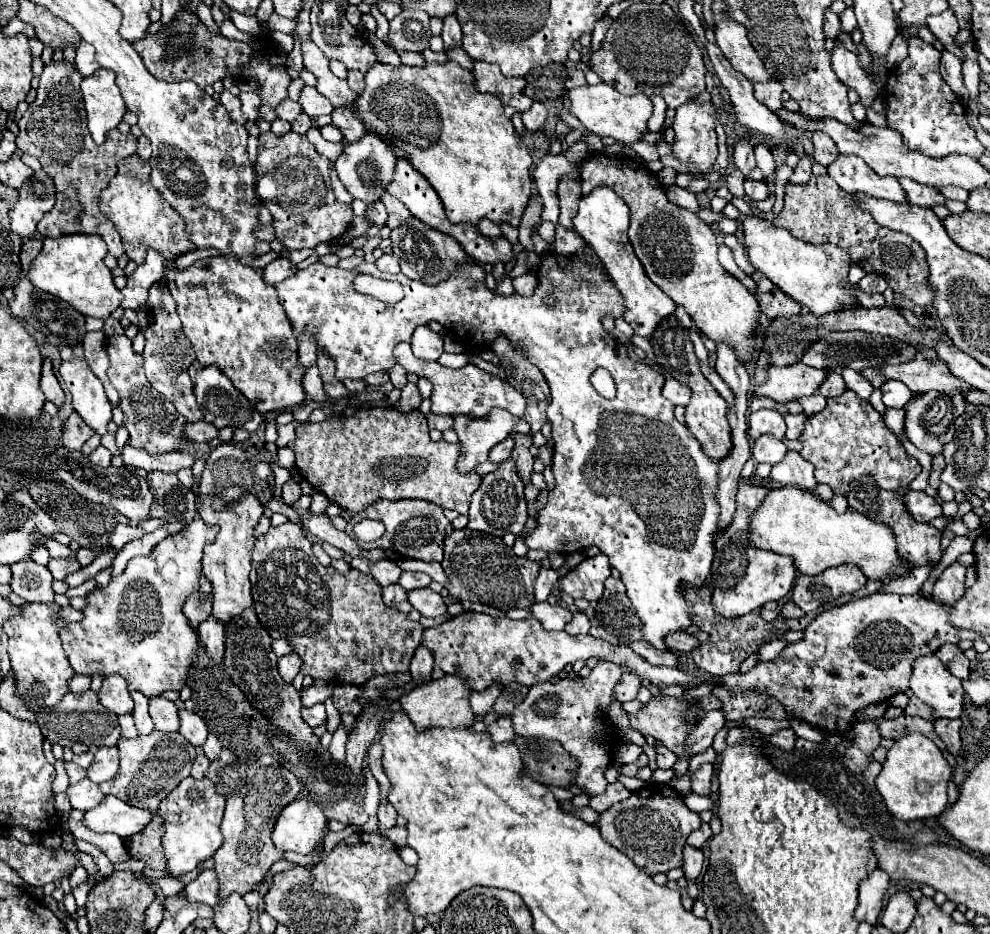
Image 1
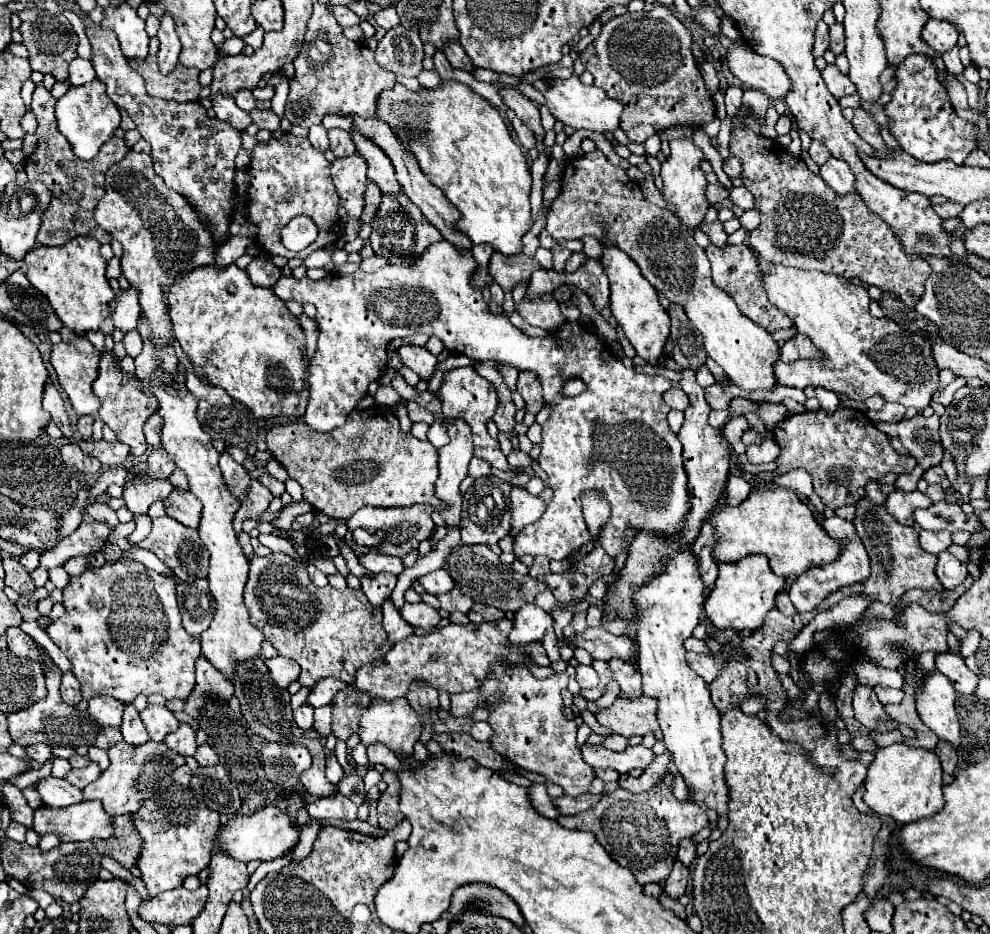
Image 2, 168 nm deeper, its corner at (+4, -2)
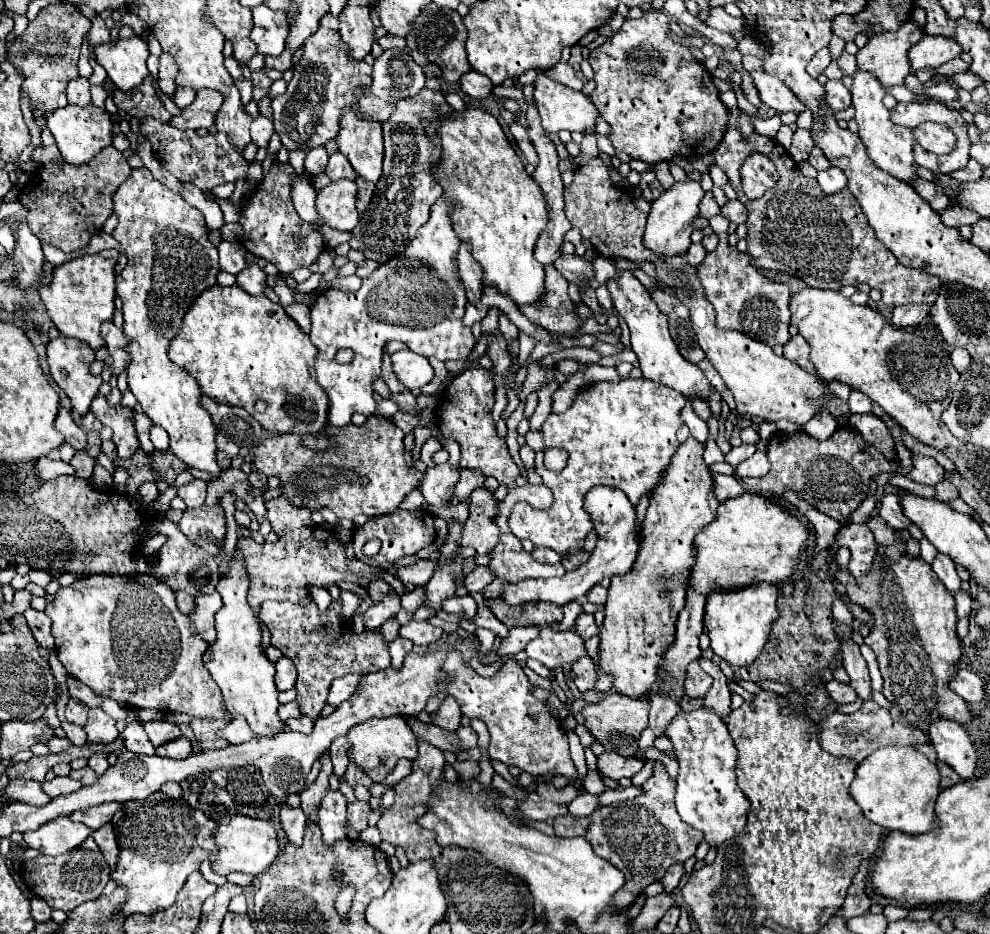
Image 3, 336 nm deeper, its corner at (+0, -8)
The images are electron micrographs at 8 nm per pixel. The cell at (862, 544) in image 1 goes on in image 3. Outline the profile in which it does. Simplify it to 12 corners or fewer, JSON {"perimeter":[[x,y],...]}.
{"perimeter":[[770,499],[718,505],[694,537],[702,595],[780,583],[808,529]]}

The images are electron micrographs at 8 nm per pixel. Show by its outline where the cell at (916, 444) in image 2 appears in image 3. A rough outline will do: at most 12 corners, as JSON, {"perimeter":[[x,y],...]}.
{"perimeter":[[914,455],[908,477],[934,487],[944,479],[944,469],[924,455]]}

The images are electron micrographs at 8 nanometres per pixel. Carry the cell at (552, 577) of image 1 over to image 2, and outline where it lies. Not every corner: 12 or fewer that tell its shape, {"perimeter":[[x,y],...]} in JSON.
{"perimeter":[[536,557],[530,567],[534,579],[542,579],[550,575],[548,559]]}

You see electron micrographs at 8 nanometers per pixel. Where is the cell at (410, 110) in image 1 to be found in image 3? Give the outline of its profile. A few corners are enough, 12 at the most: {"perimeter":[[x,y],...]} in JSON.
{"perimeter":[[440,117],[436,177],[488,287],[544,297],[546,201],[500,123]]}

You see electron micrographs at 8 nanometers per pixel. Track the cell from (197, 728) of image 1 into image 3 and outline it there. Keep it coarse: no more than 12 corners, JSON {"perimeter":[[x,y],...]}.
{"perimeter":[[180,741],[156,747],[156,755],[170,759],[186,759],[192,745]]}

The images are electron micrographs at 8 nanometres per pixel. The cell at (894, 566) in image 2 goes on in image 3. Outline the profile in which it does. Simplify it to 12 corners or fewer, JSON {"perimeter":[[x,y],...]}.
{"perimeter":[[904,543],[838,571],[890,715],[966,725],[954,597]]}

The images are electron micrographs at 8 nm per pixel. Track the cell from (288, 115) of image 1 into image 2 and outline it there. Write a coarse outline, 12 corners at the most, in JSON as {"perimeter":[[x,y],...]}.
{"perimeter":[[252,109],[248,115],[260,129],[280,129],[272,109]]}

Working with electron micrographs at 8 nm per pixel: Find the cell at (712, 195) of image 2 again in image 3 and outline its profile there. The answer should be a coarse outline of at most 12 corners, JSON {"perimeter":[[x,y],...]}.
{"perimeter":[[712,193],[698,205],[698,217],[712,219],[720,213]]}

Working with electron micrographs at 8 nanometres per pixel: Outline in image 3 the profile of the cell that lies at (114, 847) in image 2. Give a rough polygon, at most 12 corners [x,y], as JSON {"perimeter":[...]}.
{"perimeter":[[112,825],[92,831],[92,839],[106,857],[116,867],[116,835]]}

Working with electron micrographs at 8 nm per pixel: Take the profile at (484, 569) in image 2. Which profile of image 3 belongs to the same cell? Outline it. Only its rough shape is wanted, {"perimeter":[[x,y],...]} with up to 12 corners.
{"perimeter":[[490,601],[490,611],[506,627],[552,627],[562,607],[536,603],[512,607]]}

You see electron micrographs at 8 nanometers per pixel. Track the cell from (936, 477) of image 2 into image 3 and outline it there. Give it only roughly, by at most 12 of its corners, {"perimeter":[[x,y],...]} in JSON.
{"perimeter":[[946,479],[936,485],[936,499],[950,503],[958,489]]}

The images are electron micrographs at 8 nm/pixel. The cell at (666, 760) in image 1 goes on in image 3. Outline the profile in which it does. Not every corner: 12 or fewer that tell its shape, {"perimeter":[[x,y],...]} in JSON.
{"perimeter":[[602,753],[598,769],[610,779],[632,777],[642,769],[636,757]]}

